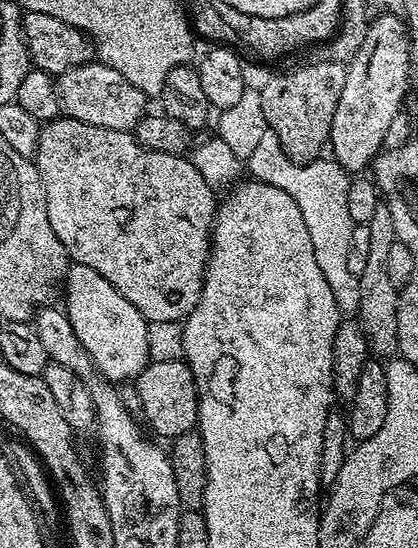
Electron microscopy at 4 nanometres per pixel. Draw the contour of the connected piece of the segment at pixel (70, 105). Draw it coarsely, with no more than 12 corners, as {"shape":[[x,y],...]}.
{"shape":[[107,63],[57,76],[61,110],[133,132],[147,95]]}

